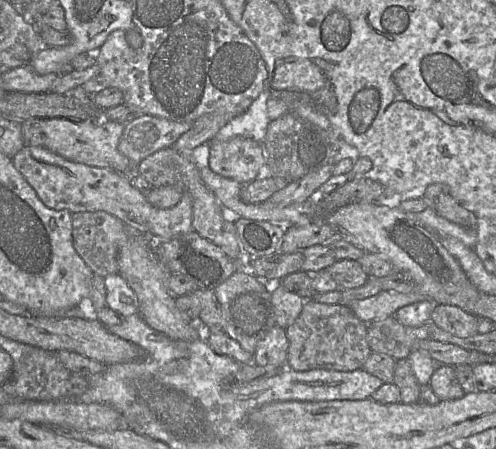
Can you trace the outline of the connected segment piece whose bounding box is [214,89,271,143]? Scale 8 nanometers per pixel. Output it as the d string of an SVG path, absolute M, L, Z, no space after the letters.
M264 90L242 114L227 122L214 137L215 140L227 141L242 136L263 143L269 123L267 100L270 91Z

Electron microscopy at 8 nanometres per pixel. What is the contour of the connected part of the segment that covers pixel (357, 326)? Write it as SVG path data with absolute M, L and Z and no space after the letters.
M312 298L305 300L299 317L286 329L286 368L295 371L323 369L342 372L362 369L372 352L367 342L367 326L348 306L319 303Z

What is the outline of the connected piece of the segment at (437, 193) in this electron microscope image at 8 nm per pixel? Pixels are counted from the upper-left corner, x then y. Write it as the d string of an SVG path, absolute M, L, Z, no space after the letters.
M435 183L427 186L424 197L429 207L450 222L469 229L476 228L477 216L452 197L446 184Z

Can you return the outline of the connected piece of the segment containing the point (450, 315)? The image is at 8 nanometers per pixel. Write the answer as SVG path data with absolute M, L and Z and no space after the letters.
M436 304L431 320L444 331L461 338L478 333L478 316L455 305Z

